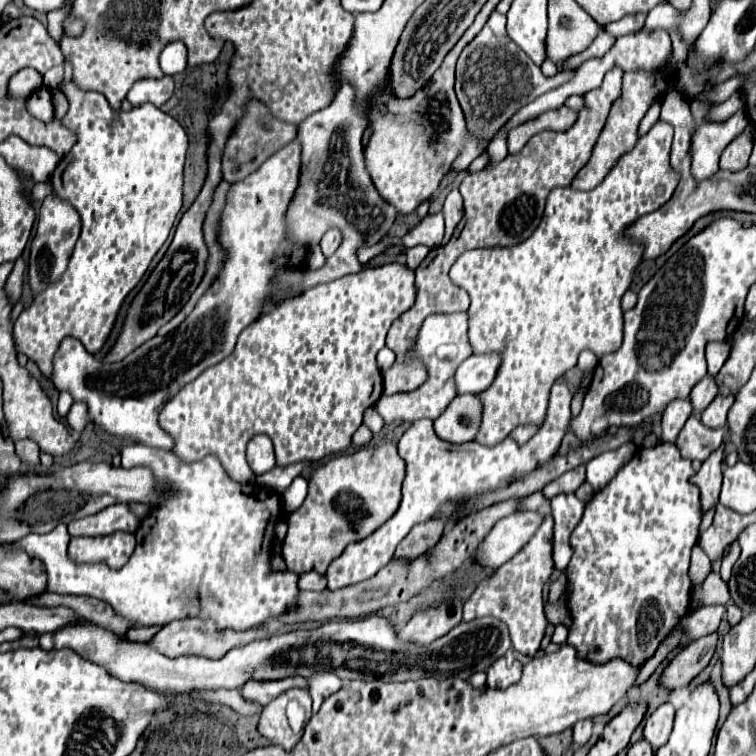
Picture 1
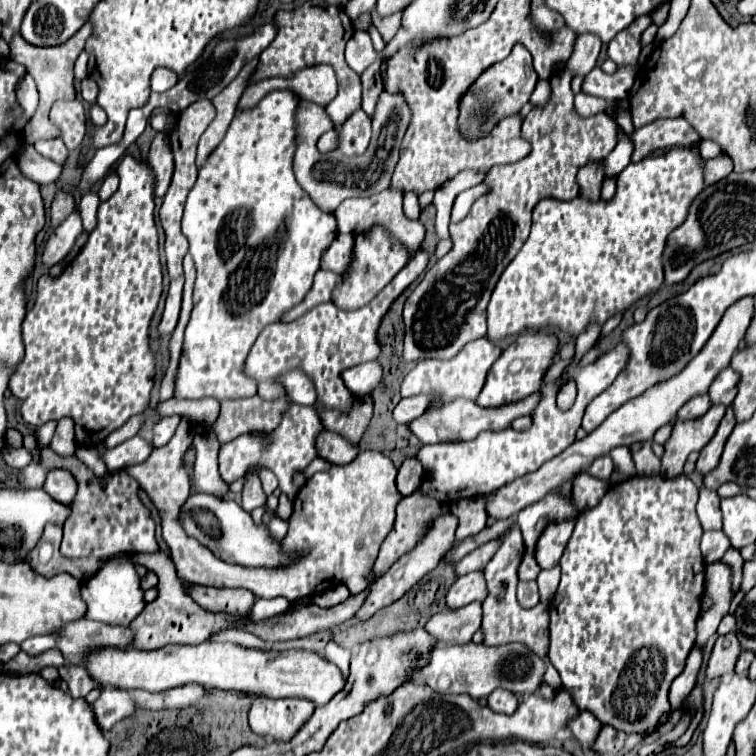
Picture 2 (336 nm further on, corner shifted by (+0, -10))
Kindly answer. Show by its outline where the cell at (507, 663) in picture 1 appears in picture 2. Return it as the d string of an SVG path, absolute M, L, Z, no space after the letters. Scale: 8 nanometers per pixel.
M494 689L490 695L488 695L488 705L492 711L498 711L498 713L506 713L506 715L512 715L518 707L518 699L514 693L506 691L506 689Z

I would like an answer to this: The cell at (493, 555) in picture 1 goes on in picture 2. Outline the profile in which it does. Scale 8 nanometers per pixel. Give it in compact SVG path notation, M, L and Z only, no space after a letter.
M474 571L474 573L468 573L454 581L454 585L450 587L450 591L446 595L446 607L454 611L454 609L468 605L470 601L482 603L486 599L486 595L488 595L488 589L486 589L484 575L480 571Z

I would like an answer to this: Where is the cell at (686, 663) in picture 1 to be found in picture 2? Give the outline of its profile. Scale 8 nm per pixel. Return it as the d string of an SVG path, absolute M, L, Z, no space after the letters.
M736 633L718 637L718 641L712 649L712 657L710 657L710 663L706 669L706 677L714 679L714 677L722 677L726 673L734 673L734 665L736 665L740 651L742 651L742 647L738 649Z

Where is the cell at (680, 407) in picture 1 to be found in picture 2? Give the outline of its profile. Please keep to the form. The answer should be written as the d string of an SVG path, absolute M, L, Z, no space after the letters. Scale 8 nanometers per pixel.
M696 395L696 397L692 397L686 405L682 405L680 407L680 411L678 411L678 419L680 421L688 421L688 419L698 419L698 417L702 417L708 409L710 409L710 397L708 395Z

